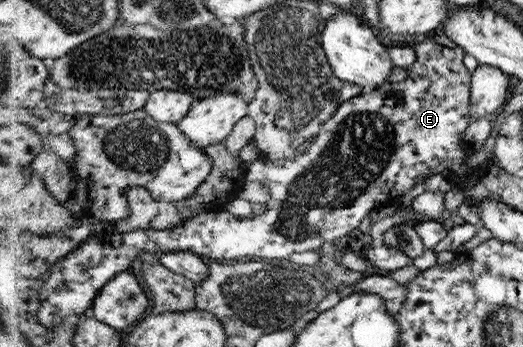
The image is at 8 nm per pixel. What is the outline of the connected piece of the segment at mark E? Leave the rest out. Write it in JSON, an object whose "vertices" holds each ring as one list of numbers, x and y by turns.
{"vertices":[[442,32,433,33,432,35,426,35,421,37,419,40,412,43,412,48,415,49,415,54,417,59,413,64,409,65,407,69,407,77,405,79,396,82,396,83,385,83,381,85,380,88,376,90,366,89,359,96,350,99,346,103,342,103,339,108,337,108,335,114,327,122,323,124,320,132,316,136,316,139,310,144,307,148,305,154,297,156,297,160,277,160,276,162,265,161,258,159,252,162,247,162,247,176,245,181,257,181,263,184,268,192,271,194,269,200,266,202,267,207,265,211,256,212,253,216,247,218,240,218,223,209,218,209,215,211,209,211,195,215,191,219,187,219,185,223,175,227,175,229,137,229,131,232,119,233,116,231,105,232,104,236,99,236,99,238,93,236,85,244,81,245,71,251,65,259,59,261,59,263,51,267,51,271,44,278,45,285,41,289,41,299,43,300,43,305,39,309,39,320,47,326,47,328,59,328,59,326,67,326,70,323,73,323,75,320,78,320,81,317,81,314,85,314,89,308,94,308,95,300,97,296,100,296,100,291,116,278,117,275,120,275,124,271,129,271,133,268,139,266,139,258,141,254,145,252,151,252,157,255,160,259,165,252,185,252,185,250,195,252,199,256,209,256,212,261,214,260,229,260,229,261,240,261,245,260,245,258,263,258,263,260,280,260,287,259,289,256,295,253,302,253,307,251,316,251,318,252,321,246,324,246,327,243,334,243,335,238,343,238,347,232,351,232,353,228,359,226,359,222,371,212,371,210,378,210,379,208,385,205,385,202,391,198,391,194,403,194,409,189,416,186,417,181,421,181,421,178,425,177,427,173,433,174,443,174,445,170,451,170,455,174,459,174,459,179,453,181,456,187,463,187,465,185,469,186,475,183,477,180,481,180,481,176,484,175,485,170,483,167,473,168,467,167,467,150,463,146,463,140,461,140,461,134,467,136,469,123,472,122,471,117,471,86,472,86,472,73,463,65,463,57,465,56,464,49,460,45,455,44,453,40,445,37]]}

